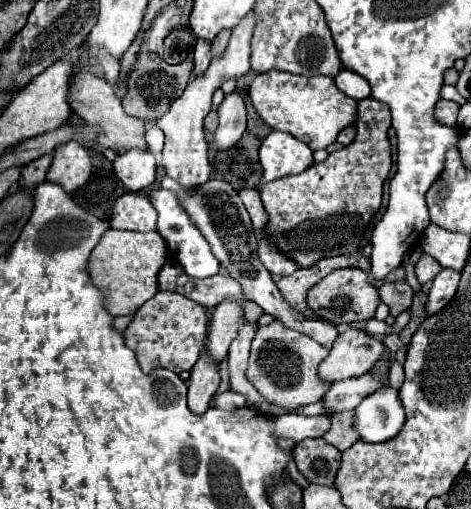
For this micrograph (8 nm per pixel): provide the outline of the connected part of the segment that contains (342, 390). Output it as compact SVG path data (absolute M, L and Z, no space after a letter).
M365 373L361 377L355 377L355 379L337 381L337 383L333 383L329 387L329 391L321 399L321 403L327 409L329 417L335 415L335 413L351 411L353 407L357 407L357 403L361 403L361 399L365 395L375 391L377 385L383 385L383 383L379 379L375 379L375 377L371 377L369 373Z

